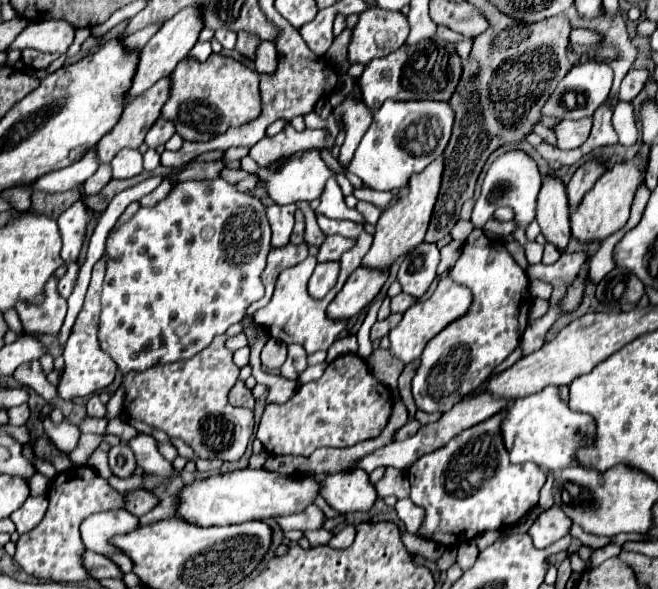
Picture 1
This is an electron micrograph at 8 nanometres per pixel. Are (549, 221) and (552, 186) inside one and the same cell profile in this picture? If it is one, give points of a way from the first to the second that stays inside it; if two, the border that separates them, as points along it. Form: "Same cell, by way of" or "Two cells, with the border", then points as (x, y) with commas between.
Same cell, by way of (548, 204)

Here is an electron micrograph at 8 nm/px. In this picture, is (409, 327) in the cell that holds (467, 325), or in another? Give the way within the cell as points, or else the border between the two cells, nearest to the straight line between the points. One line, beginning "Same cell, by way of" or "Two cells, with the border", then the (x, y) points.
Two cells, with the border (421, 355), (426, 344), (434, 336), (442, 332), (447, 325), (459, 320), (459, 317), (465, 316), (468, 313), (473, 299)

